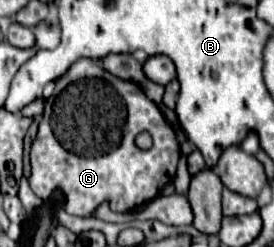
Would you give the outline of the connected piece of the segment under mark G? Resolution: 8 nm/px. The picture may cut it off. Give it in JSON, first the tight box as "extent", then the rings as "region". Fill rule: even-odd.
{"extent":[31,58,179,218],"region":[[[81,58],[77,60],[65,76],[59,78],[59,90],[47,100],[45,116],[39,122],[37,138],[31,146],[31,190],[39,198],[49,198],[53,190],[63,190],[69,208],[65,208],[73,216],[91,218],[97,206],[109,200],[113,212],[129,212],[147,202],[151,202],[163,190],[163,168],[165,168],[165,184],[175,178],[175,168],[179,160],[179,144],[173,128],[163,120],[155,102],[143,94],[143,90],[133,82],[121,82],[117,76],[109,76],[109,72],[99,66],[95,60]],[[139,132],[151,132],[153,146],[151,150],[139,150],[135,146],[135,136]]]}

